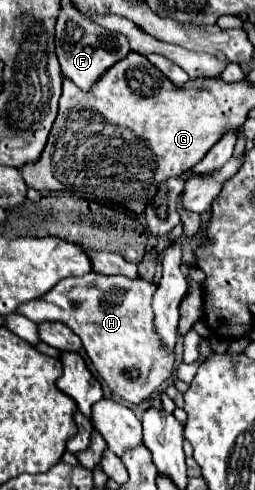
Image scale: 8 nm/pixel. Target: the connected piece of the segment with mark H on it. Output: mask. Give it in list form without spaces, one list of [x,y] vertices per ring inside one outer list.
[[[86,273],[82,277],[60,279],[44,297],[20,305],[18,313],[34,323],[66,323],[82,339],[90,361],[112,393],[138,405],[160,389],[160,385],[174,373],[174,355],[162,347],[154,327],[154,291],[156,285],[140,277],[128,279],[118,275]]]

